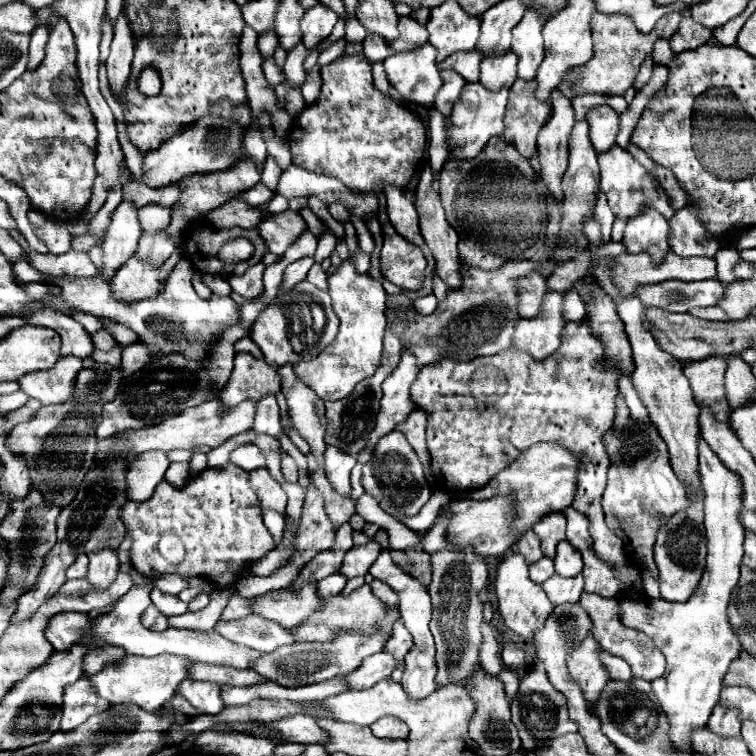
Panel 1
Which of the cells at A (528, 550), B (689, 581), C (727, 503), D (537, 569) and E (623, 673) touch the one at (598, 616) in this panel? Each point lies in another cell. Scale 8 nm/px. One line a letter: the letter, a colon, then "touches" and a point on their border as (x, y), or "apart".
A: apart
B: apart
C: touches (647, 636)
D: apart
E: touches (621, 659)

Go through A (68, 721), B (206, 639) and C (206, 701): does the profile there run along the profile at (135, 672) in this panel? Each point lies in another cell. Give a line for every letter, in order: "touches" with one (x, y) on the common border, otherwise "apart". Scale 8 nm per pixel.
A: touches (96, 691)
B: touches (162, 653)
C: touches (180, 684)

